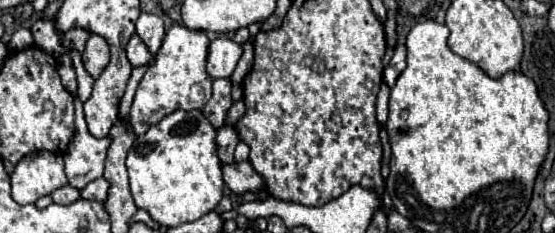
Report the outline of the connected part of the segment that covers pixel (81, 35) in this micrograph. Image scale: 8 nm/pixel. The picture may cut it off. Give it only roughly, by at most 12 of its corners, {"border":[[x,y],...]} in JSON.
{"border":[[72,28],[64,32],[62,46],[82,52],[88,30]]}

